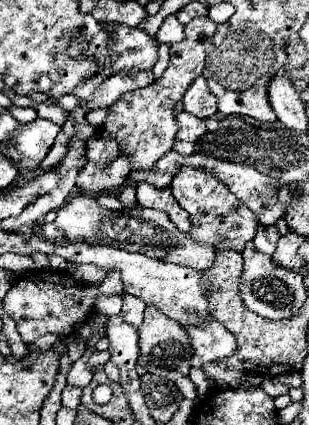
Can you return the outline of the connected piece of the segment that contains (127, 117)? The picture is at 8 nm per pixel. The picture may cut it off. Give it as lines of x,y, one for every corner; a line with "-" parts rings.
196,16
186,24
186,38
180,44
170,46
170,66
146,88
138,88
134,92
126,92
110,106
110,114
104,122
104,130
118,140
120,148
132,158
132,170
144,168
150,170
158,156
164,156
172,150
174,136
178,132
176,112
174,106
184,98
188,86
202,74
206,50
212,44
212,38
218,30
218,24
212,22
208,16

